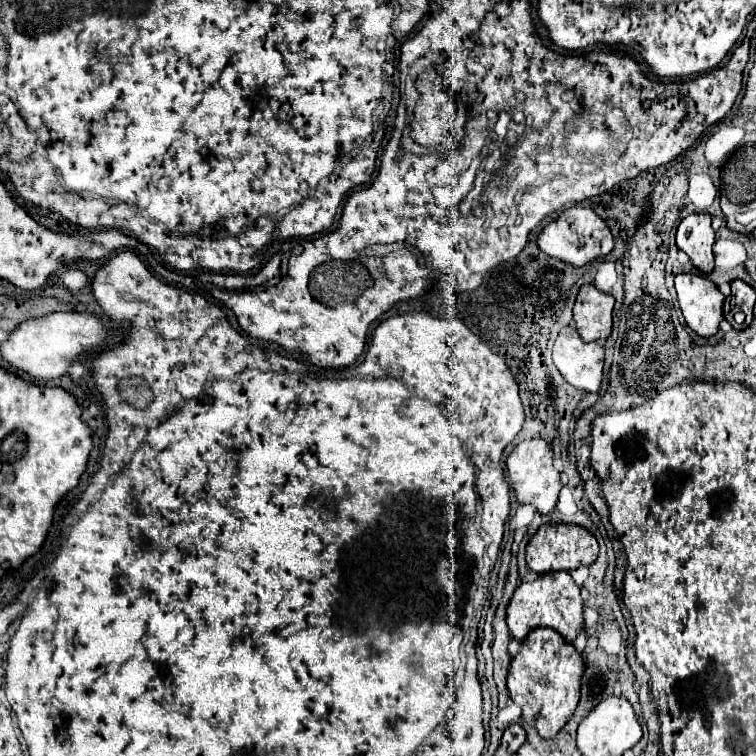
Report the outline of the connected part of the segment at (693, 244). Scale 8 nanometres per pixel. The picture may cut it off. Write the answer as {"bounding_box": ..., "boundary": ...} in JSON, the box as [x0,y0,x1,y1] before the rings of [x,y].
{"bounding_box":[677,214,715,272],"boundary":[[[691,214],[677,226],[677,246],[687,252],[691,262],[703,272],[713,270],[713,242],[715,232],[711,228],[711,214]]]}

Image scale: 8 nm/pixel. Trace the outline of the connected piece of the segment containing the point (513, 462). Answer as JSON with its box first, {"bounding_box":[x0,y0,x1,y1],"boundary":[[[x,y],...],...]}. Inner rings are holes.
{"bounding_box":[507,438,561,514],"boundary":[[[531,438],[513,448],[513,452],[507,458],[507,474],[509,482],[513,486],[515,498],[519,504],[531,504],[539,510],[539,514],[549,514],[555,510],[557,494],[561,490],[559,472],[553,468],[553,452],[551,446],[541,438]]]}

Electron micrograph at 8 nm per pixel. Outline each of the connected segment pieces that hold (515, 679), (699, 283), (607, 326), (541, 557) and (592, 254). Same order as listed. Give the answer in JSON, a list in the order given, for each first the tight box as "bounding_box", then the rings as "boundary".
[{"bounding_box":[507,628,583,738],"boundary":[[[535,628],[529,632],[529,636],[521,644],[521,652],[513,658],[509,678],[507,678],[507,688],[511,700],[521,706],[523,710],[523,720],[531,724],[541,738],[553,738],[565,722],[571,718],[573,710],[577,708],[579,702],[579,678],[583,676],[583,658],[575,652],[575,648],[563,640],[563,636],[551,628]]]},{"bounding_box":[675,272,725,338],"boundary":[[[683,272],[675,276],[675,290],[687,326],[703,338],[713,336],[723,320],[725,300],[717,286],[705,276]]]},{"bounding_box":[573,284,615,342],"boundary":[[[593,284],[581,286],[573,306],[573,320],[583,342],[601,340],[611,334],[613,304],[615,298],[611,294],[599,292]]]},{"bounding_box":[527,524,599,574],"boundary":[[[543,524],[527,544],[527,566],[529,570],[539,574],[559,572],[559,570],[569,572],[579,566],[591,566],[597,554],[599,554],[599,544],[589,530],[567,524]]]},{"bounding_box":[537,206,613,266],"boundary":[[[573,206],[573,208],[567,208],[559,218],[555,218],[539,232],[537,246],[547,256],[555,256],[573,266],[585,266],[587,262],[595,258],[603,258],[613,250],[613,236],[607,224],[591,208]]]}]

